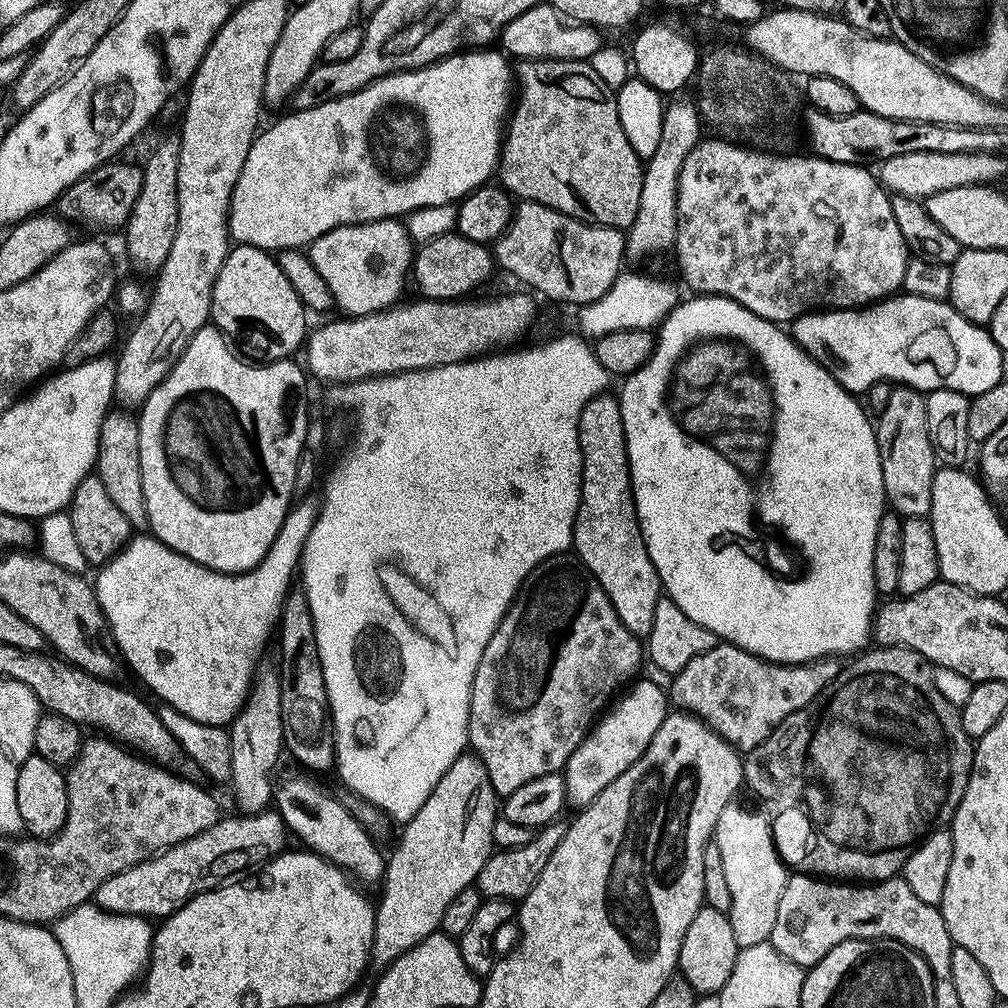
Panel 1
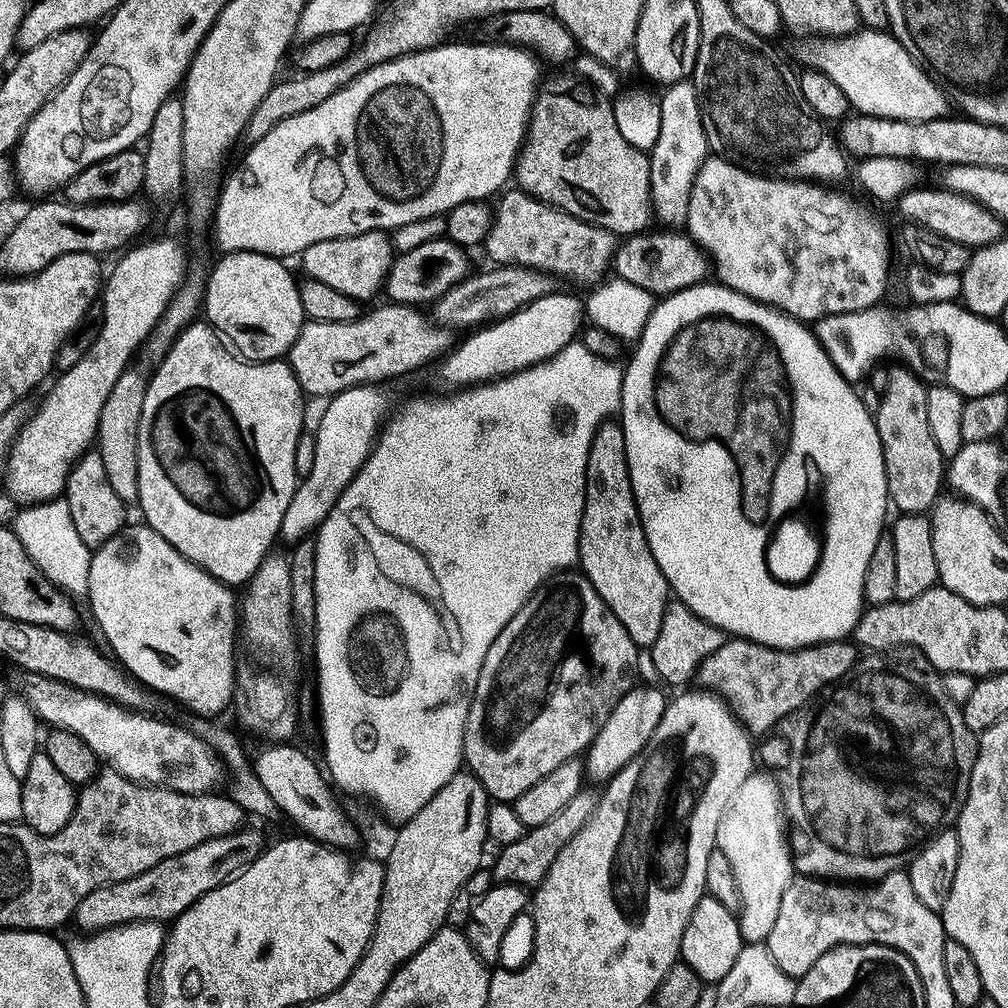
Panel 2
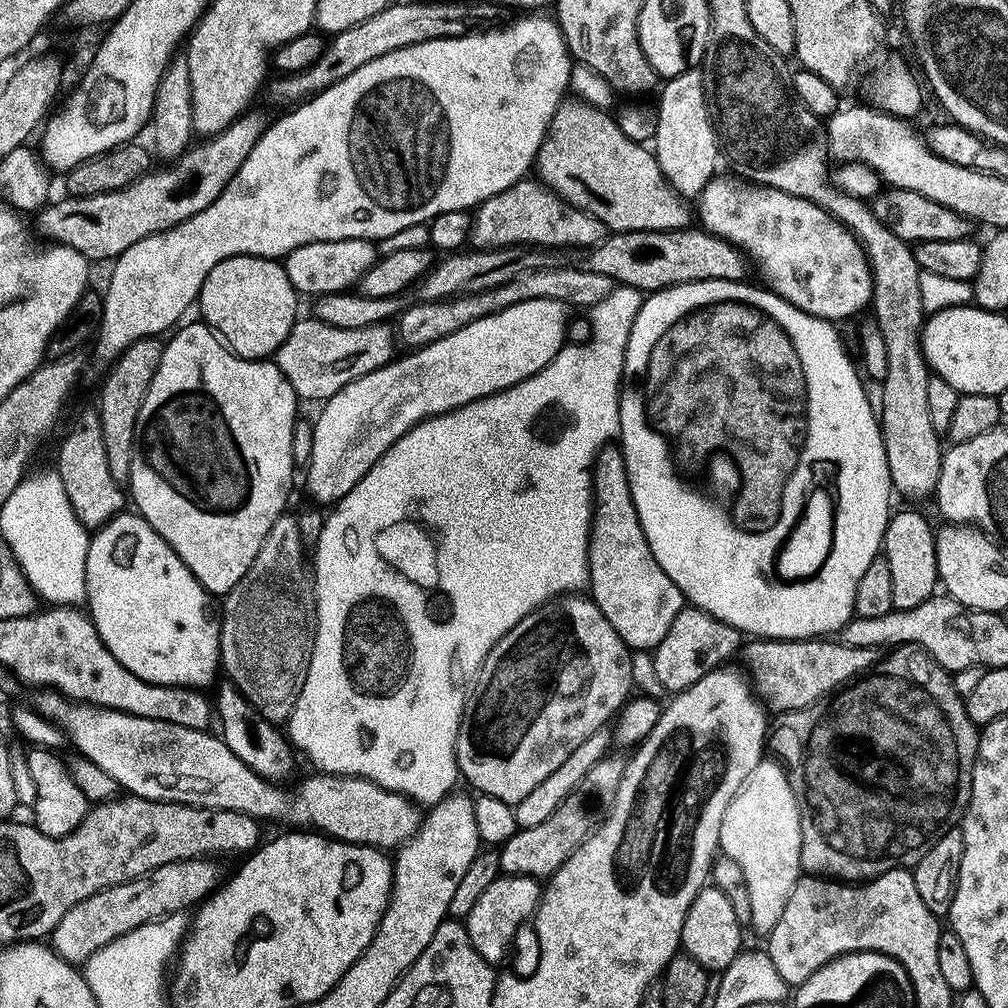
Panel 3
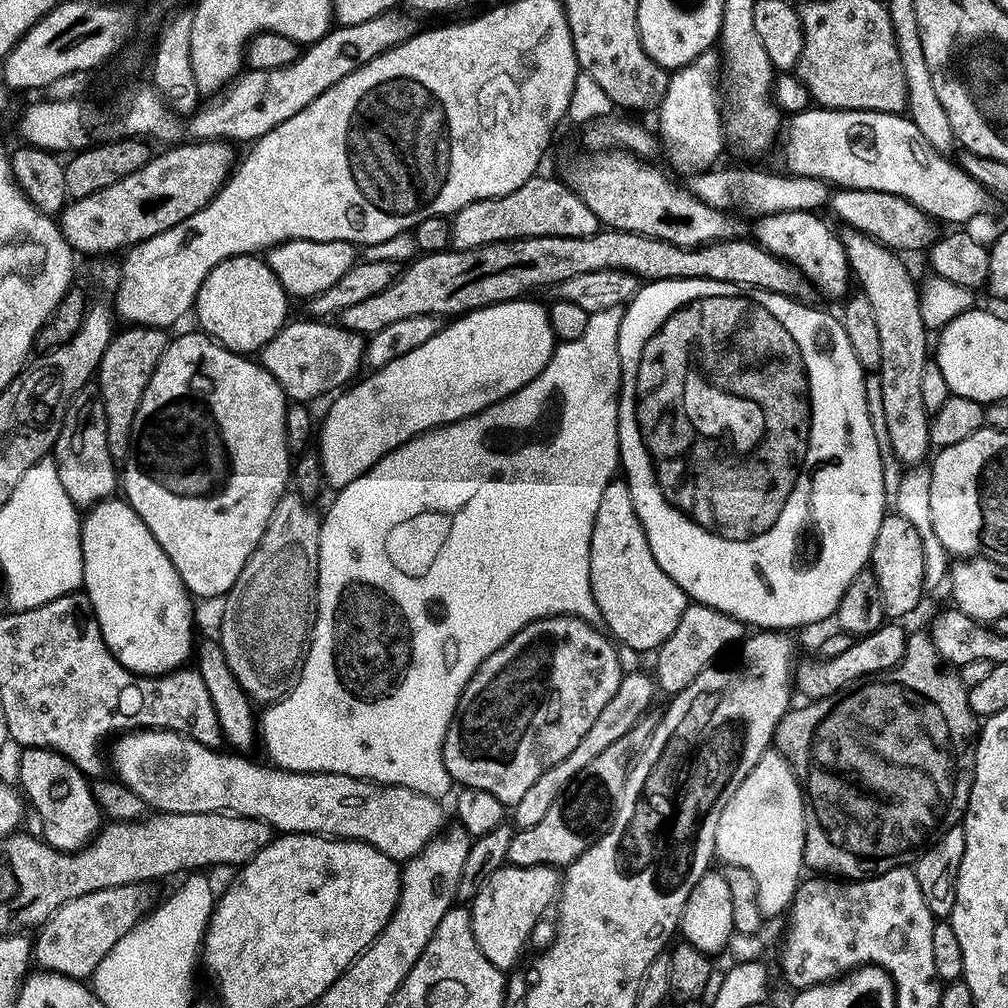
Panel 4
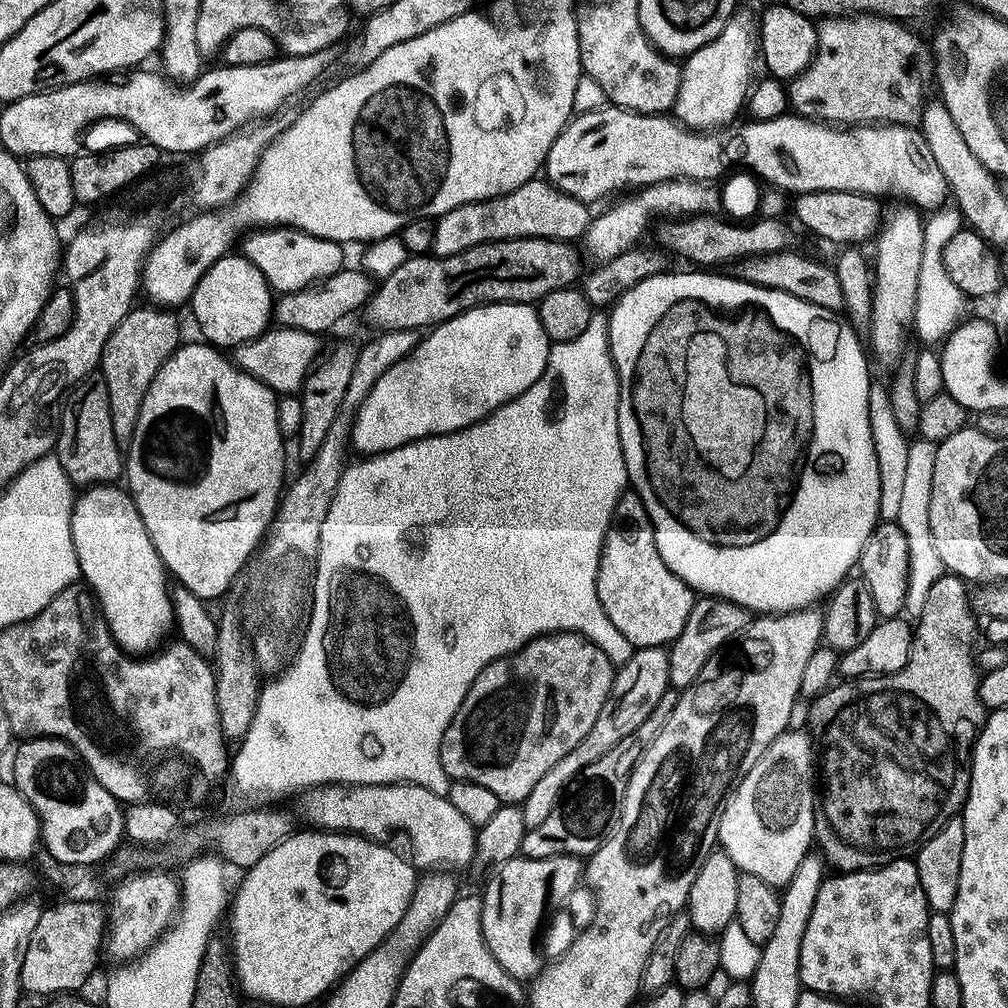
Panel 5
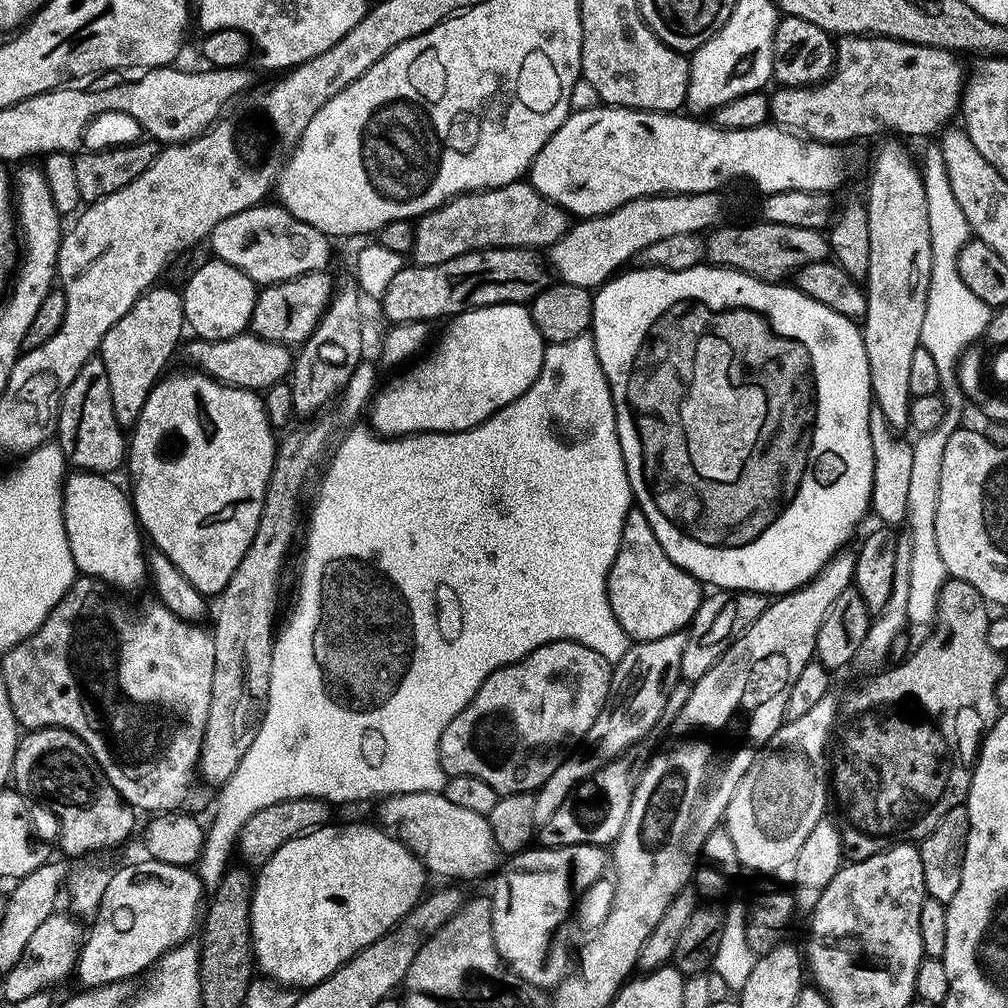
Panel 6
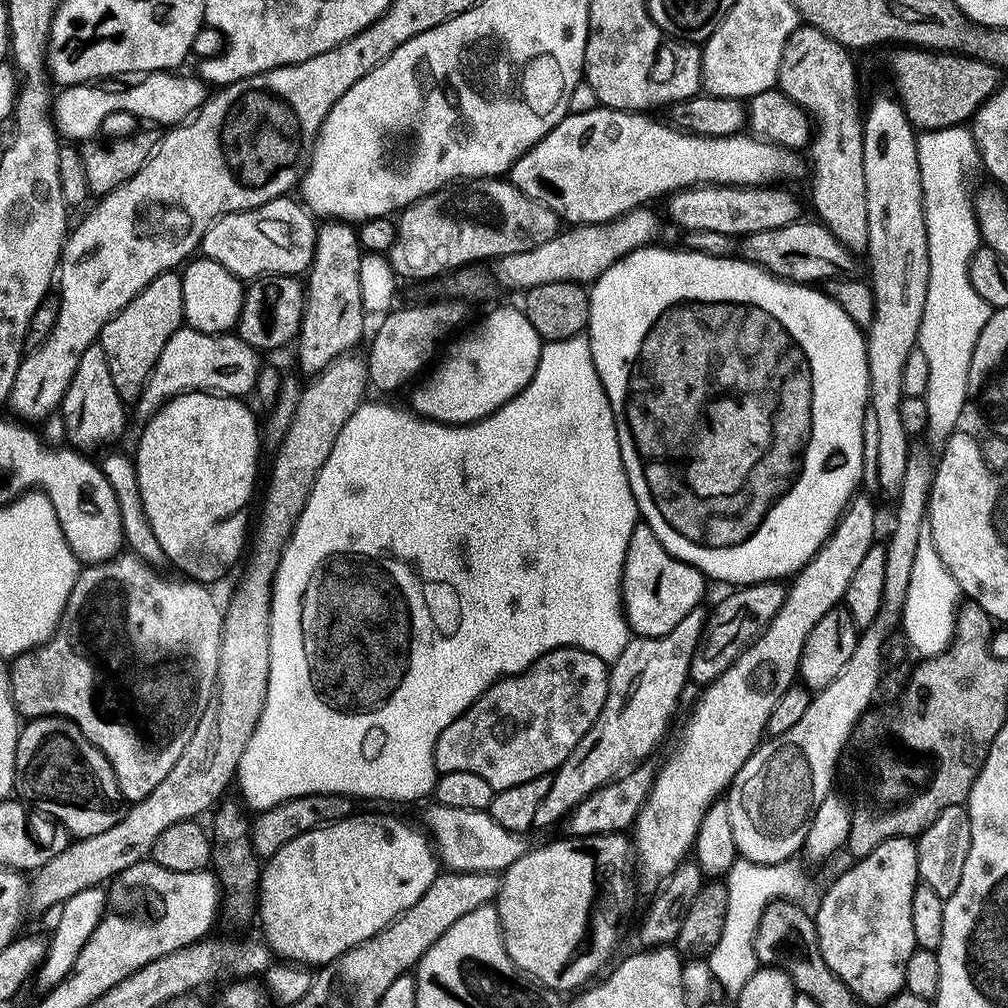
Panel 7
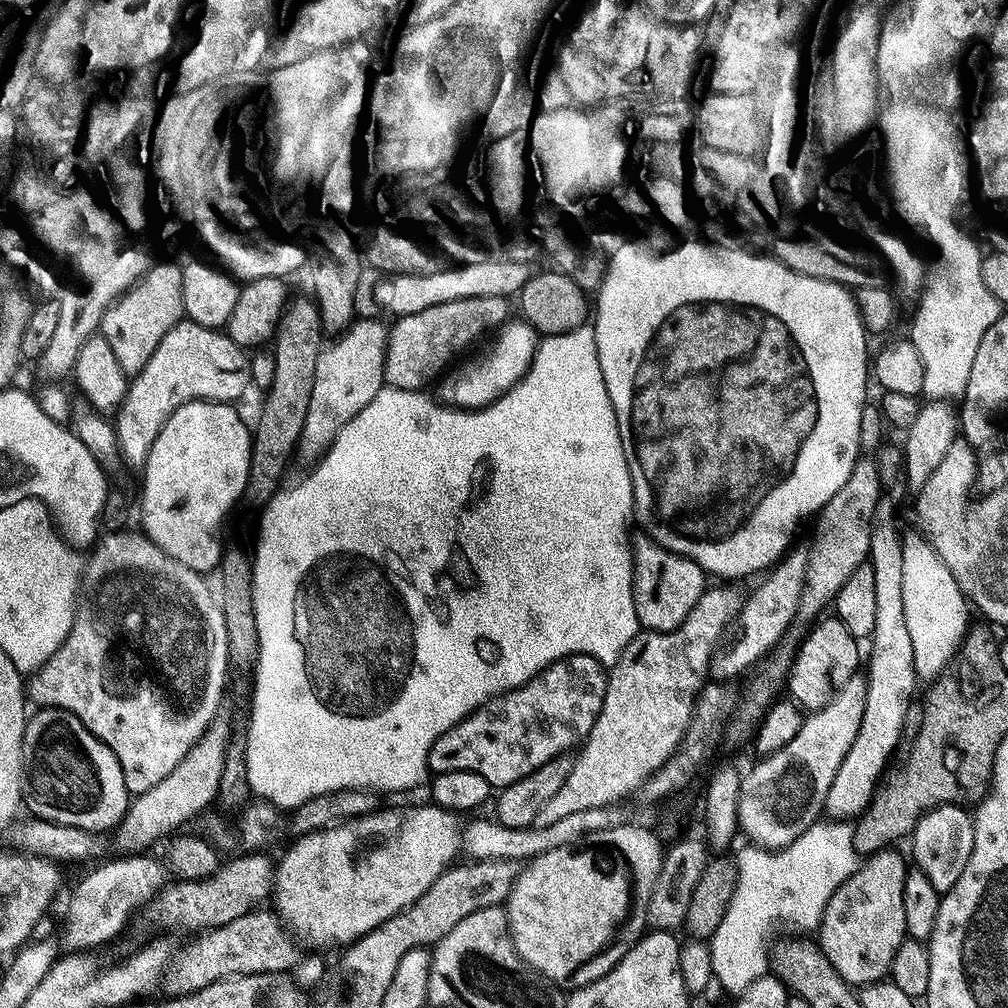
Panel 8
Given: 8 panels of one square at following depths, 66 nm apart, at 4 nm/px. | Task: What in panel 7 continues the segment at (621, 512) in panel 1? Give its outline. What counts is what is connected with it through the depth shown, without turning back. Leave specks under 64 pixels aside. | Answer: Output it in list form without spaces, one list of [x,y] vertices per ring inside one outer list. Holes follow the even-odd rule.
[[[637,523],[636,528],[630,534],[630,540],[626,546],[626,558],[624,559],[624,569],[620,575],[620,602],[624,606],[624,619],[628,622],[628,627],[637,637],[642,636],[665,636],[690,614],[690,610],[701,607],[700,599],[704,596],[704,583],[706,577],[699,572],[693,564],[687,564],[668,553],[658,542],[654,530],[646,523]]]

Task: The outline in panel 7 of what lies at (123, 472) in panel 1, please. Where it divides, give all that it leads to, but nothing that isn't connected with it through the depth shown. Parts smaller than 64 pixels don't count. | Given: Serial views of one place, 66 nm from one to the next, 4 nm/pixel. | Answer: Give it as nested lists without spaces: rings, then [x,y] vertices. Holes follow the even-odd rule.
[[[176,270],[154,278],[154,282],[146,285],[126,307],[110,318],[110,322],[106,322],[106,326],[102,326],[98,343],[106,350],[106,363],[114,378],[114,388],[125,402],[139,400],[162,348],[185,323],[180,278],[181,273]]]

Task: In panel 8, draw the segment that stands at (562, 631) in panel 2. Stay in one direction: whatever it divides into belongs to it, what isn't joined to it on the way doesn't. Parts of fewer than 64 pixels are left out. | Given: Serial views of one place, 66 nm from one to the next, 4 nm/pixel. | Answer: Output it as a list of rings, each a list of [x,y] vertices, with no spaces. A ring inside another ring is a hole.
[[[564,656],[561,660],[555,660],[549,668],[544,668],[537,676],[531,676],[522,686],[512,688],[508,692],[502,692],[499,696],[493,696],[491,700],[487,700],[485,704],[475,708],[465,720],[459,720],[454,727],[446,730],[446,734],[439,736],[434,742],[434,746],[430,746],[428,771],[435,774],[446,770],[474,770],[474,774],[482,774],[482,778],[486,778],[486,782],[490,782],[493,789],[499,790],[510,786],[514,782],[518,782],[518,778],[526,778],[526,774],[534,774],[534,770],[538,770],[538,766],[546,766],[546,762],[550,762],[550,758],[571,753],[577,745],[588,737],[598,714],[602,710],[607,685],[608,677],[605,665],[598,663],[593,656]]]

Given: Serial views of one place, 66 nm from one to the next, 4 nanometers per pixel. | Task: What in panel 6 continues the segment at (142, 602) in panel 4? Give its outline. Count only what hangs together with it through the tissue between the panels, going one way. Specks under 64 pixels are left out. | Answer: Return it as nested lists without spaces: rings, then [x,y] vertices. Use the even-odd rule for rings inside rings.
[[[79,470],[65,479],[62,495],[66,538],[83,575],[94,576],[111,587],[136,588],[146,580],[146,544],[129,493],[112,480],[104,474]]]

